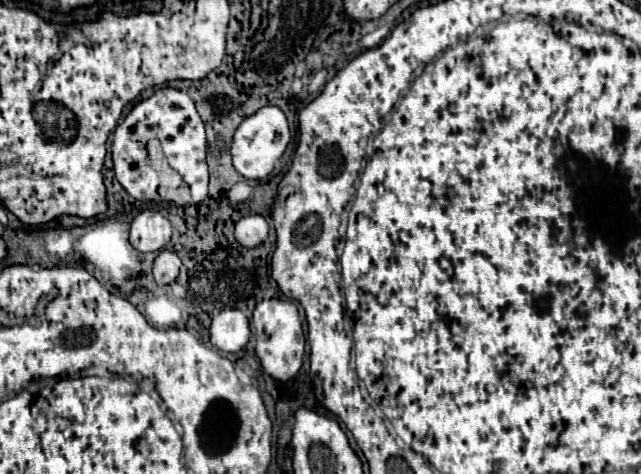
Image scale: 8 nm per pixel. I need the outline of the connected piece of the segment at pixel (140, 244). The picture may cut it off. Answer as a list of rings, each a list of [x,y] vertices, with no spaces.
[[[143,210],[131,222],[131,245],[137,251],[161,251],[169,241],[173,227],[169,219],[161,213],[152,210]]]

